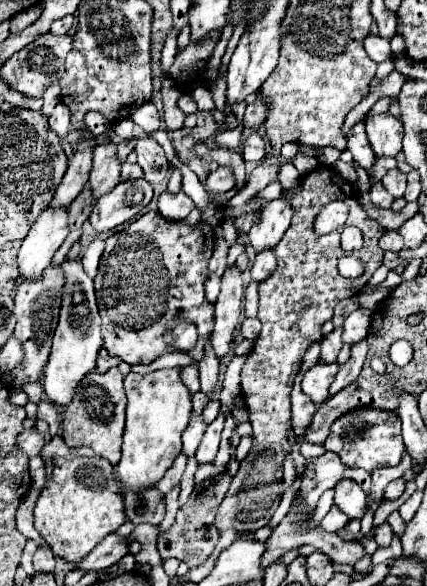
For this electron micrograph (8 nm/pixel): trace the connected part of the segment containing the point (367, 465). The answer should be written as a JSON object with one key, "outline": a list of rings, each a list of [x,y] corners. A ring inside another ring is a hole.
{"outline":[[[371,406],[349,410],[341,418],[337,418],[323,446],[325,450],[339,454],[341,462],[349,468],[363,468],[367,472],[373,472],[383,466],[397,466],[405,452],[399,416],[391,410],[377,410]]]}

